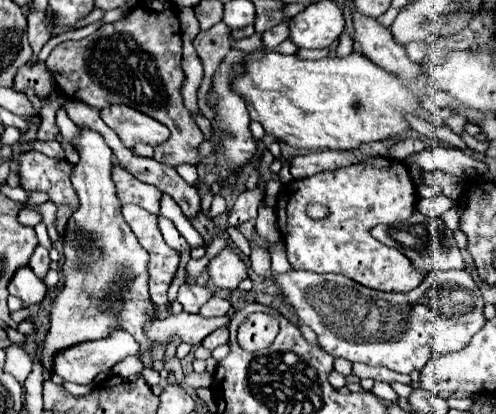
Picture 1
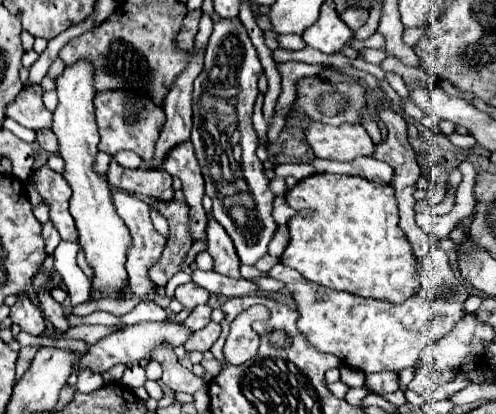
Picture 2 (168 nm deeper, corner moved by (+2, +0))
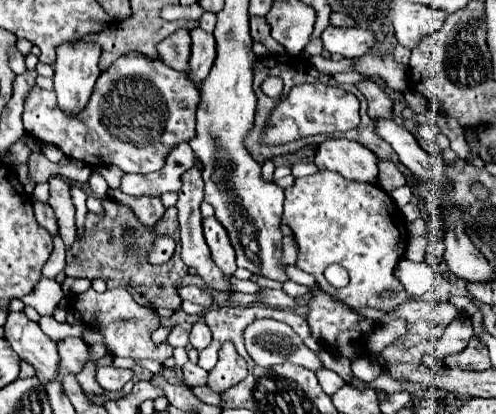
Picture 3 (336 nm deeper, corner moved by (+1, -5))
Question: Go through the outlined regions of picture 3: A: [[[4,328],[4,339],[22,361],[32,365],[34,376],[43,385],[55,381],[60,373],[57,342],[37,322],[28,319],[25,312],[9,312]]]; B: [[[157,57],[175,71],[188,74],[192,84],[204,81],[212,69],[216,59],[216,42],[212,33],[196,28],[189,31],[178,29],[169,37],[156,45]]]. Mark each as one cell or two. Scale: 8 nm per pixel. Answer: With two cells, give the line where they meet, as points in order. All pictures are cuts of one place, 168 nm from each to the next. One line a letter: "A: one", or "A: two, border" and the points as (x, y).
A: one
B: two, border (190, 32), (191, 45), (188, 73)

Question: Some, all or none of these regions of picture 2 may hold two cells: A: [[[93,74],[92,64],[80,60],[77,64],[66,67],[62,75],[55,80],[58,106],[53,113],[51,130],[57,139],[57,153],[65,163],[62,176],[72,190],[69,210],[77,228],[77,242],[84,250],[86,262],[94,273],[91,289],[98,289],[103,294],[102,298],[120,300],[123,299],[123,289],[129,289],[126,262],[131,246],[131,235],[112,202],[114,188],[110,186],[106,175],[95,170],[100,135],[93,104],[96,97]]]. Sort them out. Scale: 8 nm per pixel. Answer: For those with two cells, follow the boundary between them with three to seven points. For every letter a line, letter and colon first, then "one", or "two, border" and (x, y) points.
A: one

